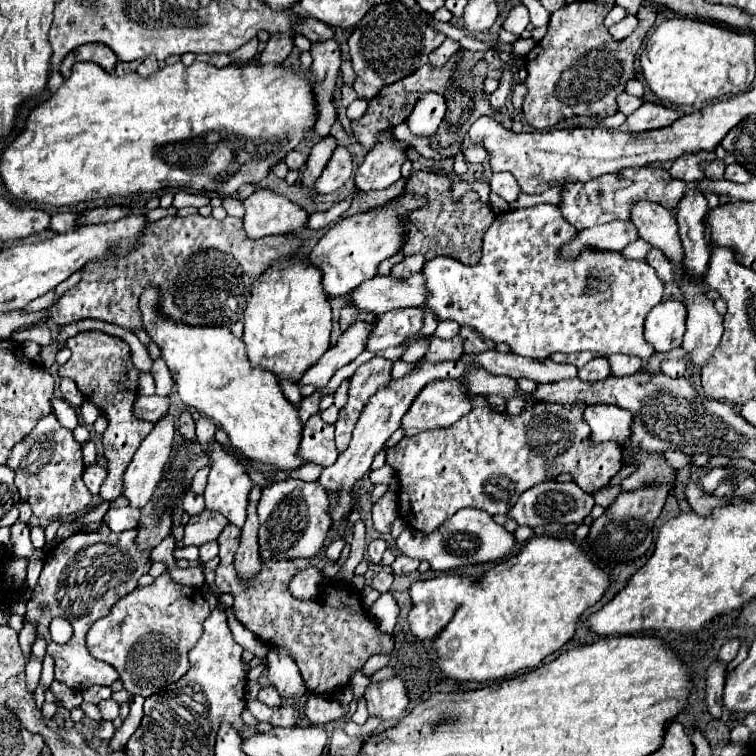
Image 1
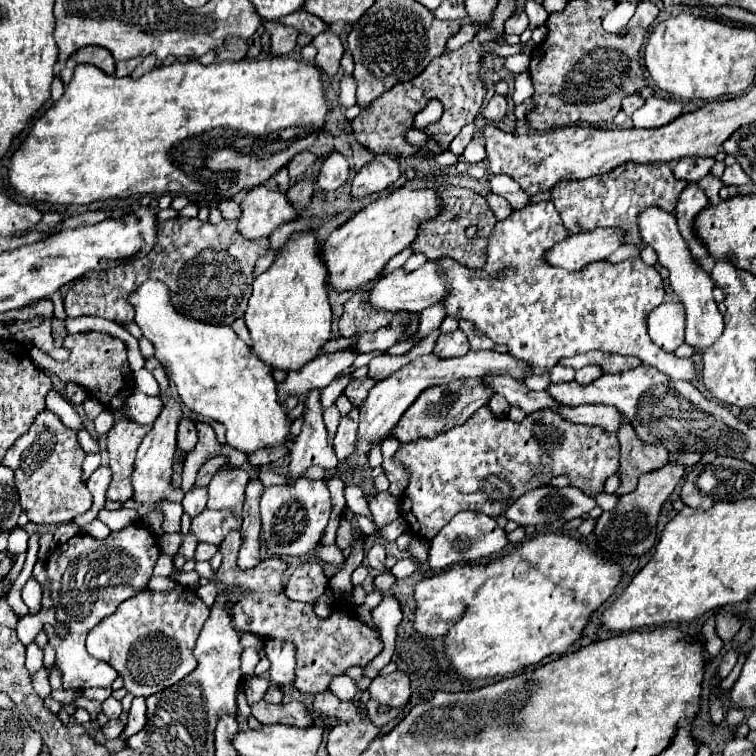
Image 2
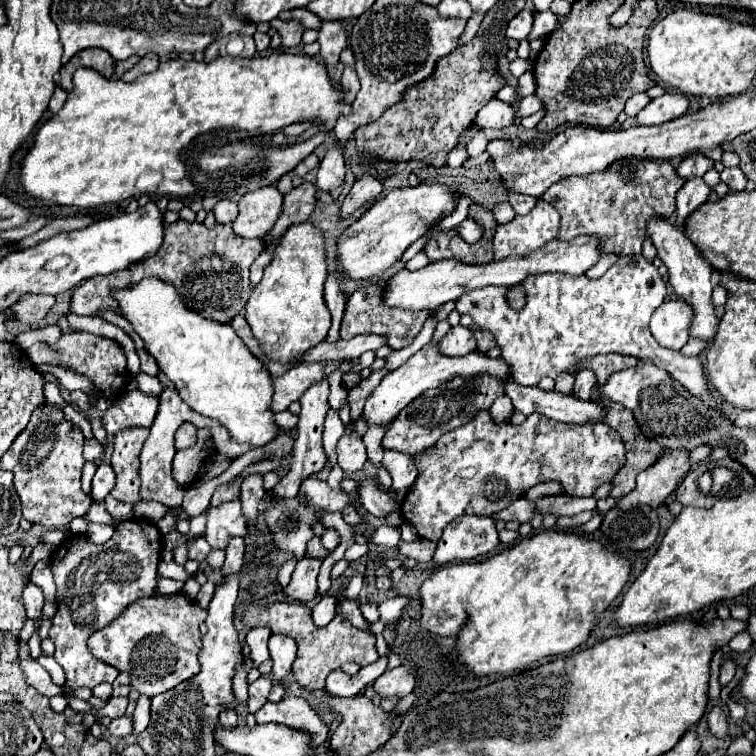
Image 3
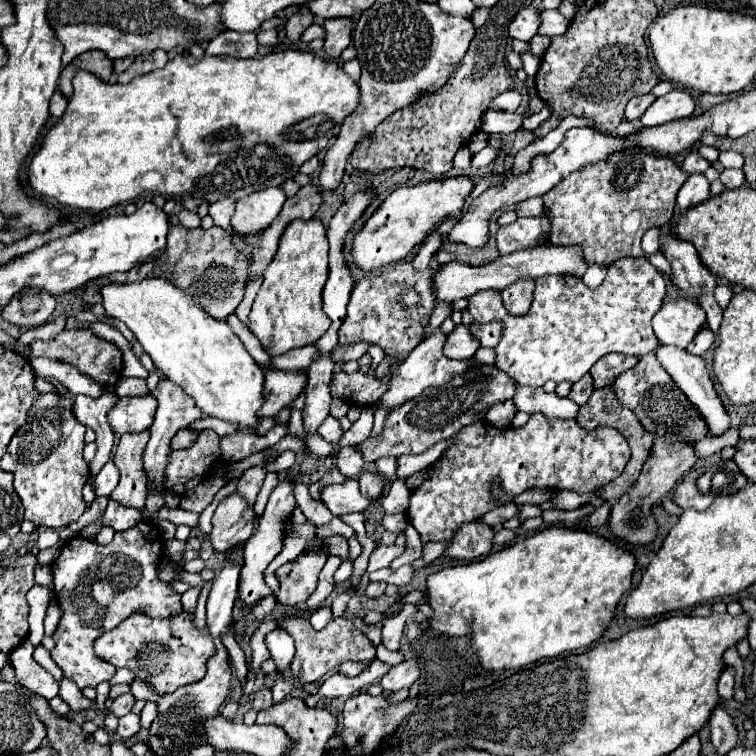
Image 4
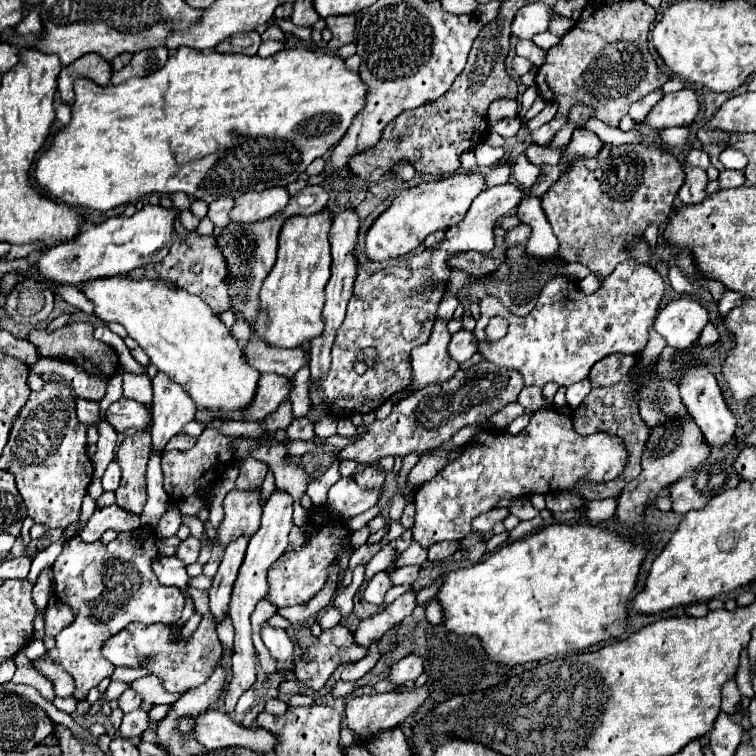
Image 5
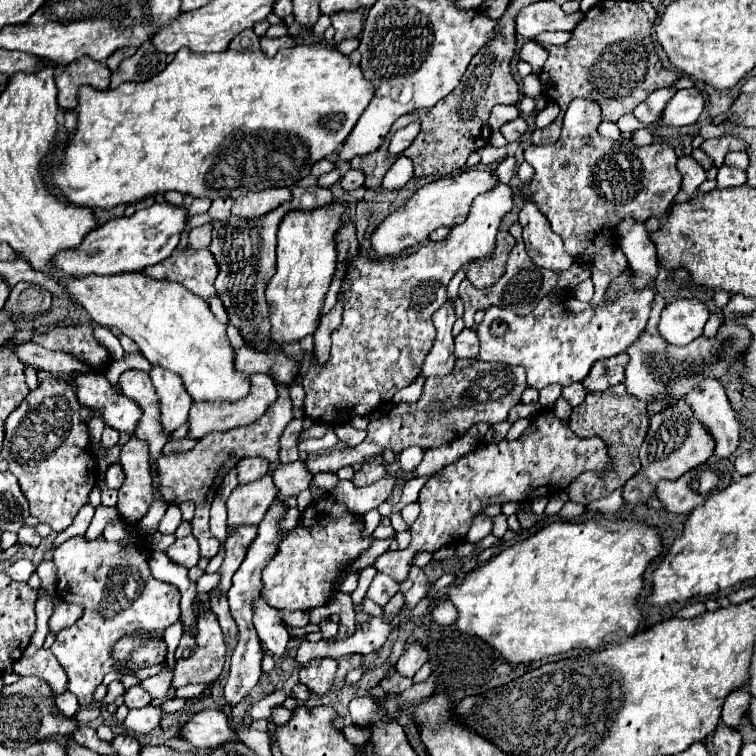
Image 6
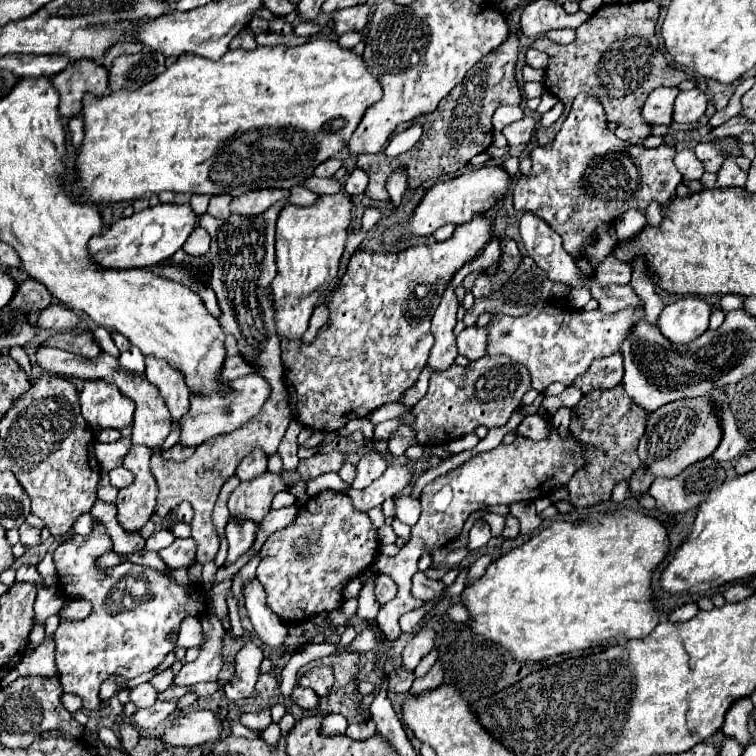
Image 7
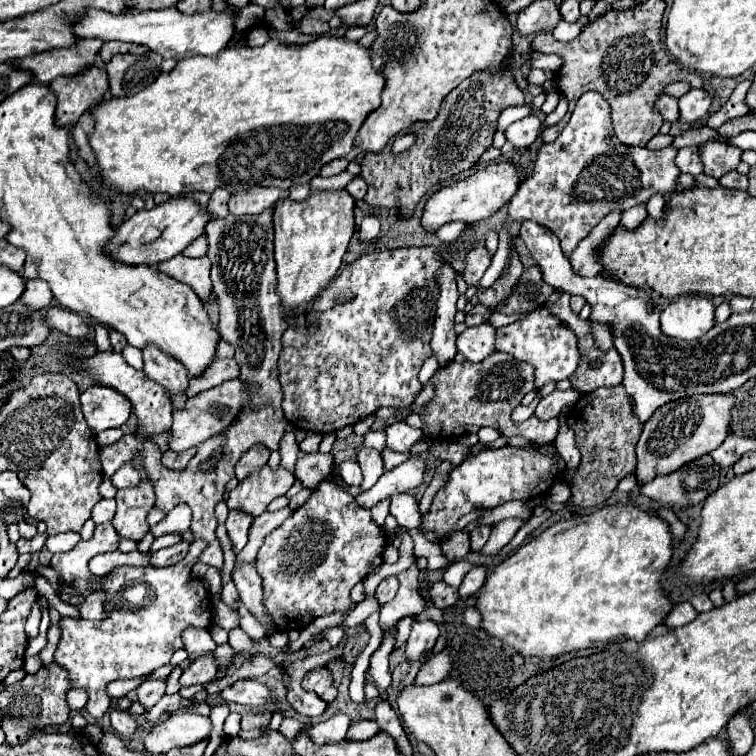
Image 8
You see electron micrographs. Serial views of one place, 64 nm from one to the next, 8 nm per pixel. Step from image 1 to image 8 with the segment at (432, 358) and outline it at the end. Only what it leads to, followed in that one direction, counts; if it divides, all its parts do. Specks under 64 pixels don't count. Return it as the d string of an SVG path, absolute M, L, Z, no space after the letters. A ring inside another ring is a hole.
M480 324L480 326L472 326L466 328L458 340L458 352L462 352L466 356L468 362L482 362L486 356L496 352L496 328L492 324Z

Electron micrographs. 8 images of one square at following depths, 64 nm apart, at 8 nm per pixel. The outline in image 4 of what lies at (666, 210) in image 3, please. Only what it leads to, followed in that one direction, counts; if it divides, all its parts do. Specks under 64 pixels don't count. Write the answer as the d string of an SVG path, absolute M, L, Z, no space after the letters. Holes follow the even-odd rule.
M624 148L598 164L572 172L556 188L546 192L544 208L552 222L554 246L580 246L588 266L610 266L620 258L644 256L640 240L648 228L662 228L670 222L676 192L688 178L670 158L642 148Z

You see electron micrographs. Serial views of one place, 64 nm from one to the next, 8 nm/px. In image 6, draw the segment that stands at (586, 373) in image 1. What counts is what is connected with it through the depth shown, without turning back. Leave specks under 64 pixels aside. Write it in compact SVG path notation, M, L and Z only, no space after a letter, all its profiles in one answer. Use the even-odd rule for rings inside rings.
M570 384L562 390L562 398L566 398L570 406L578 406L584 400L584 396L586 396L586 390L582 384Z

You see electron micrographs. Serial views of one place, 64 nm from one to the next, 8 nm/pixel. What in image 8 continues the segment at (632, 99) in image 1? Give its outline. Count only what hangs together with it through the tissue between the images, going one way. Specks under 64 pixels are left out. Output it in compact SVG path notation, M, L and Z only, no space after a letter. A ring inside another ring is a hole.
M666 94L658 100L656 110L664 116L664 120L670 120L670 122L678 120L678 116L680 116L680 112L678 112L678 100L672 98L672 96L666 96Z

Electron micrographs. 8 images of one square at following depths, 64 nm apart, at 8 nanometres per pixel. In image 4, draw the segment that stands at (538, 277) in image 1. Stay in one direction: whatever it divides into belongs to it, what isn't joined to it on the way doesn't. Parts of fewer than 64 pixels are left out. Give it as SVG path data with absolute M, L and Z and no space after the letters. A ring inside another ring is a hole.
M548 212L540 218L518 218L514 224L502 226L496 234L498 250L502 254L510 254L516 250L532 248L536 246L536 240L540 238L540 232L548 232ZM628 258L618 260L608 268L608 274L596 290L584 286L584 282L576 276L544 276L536 280L536 292L532 308L526 316L510 316L502 304L500 292L484 290L470 296L468 312L474 316L478 324L486 324L488 320L504 322L504 334L496 350L496 366L512 376L520 386L544 386L544 382L578 382L580 376L588 374L592 364L606 356L604 348L616 348L620 354L644 356L654 350L656 340L652 332L652 316L660 310L666 294L666 282L662 274L646 260L646 258ZM658 348L656 352L660 364L666 368L666 372L672 376L672 380L678 384L678 388L686 394L686 398L696 406L696 410L700 412L700 416L704 418L706 426L708 426L708 436L722 436L728 428L730 428L730 416L722 404L722 400L718 398L716 390L714 390L714 382L706 370L706 362L702 356L692 356L686 350L680 348Z

